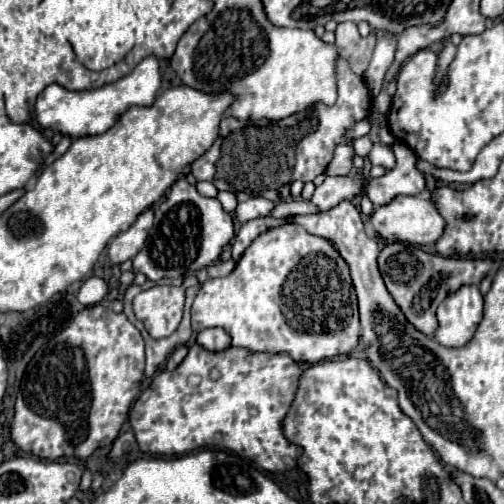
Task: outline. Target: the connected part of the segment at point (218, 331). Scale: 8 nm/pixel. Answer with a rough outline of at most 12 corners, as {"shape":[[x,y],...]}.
{"shape":[[222,327],[198,333],[198,343],[208,351],[222,351],[232,345]]}

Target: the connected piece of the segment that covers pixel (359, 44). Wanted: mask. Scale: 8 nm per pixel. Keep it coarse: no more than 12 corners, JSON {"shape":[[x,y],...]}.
{"shape":[[338,23],[336,49],[364,75],[376,35],[362,37],[356,23]]}

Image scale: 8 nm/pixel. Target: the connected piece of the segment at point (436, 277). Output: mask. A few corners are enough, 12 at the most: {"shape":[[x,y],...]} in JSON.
{"shape":[[390,243],[378,265],[406,319],[438,329],[438,305],[500,261]]}

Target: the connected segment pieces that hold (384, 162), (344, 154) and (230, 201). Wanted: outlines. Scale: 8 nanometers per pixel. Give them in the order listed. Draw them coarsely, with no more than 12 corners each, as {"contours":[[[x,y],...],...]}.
{"contours":[[[380,143],[372,145],[368,159],[372,165],[392,169],[396,163],[392,149]],[[338,145],[326,169],[328,176],[350,175],[354,149]],[[220,191],[218,201],[228,213],[238,205],[236,195]]]}

